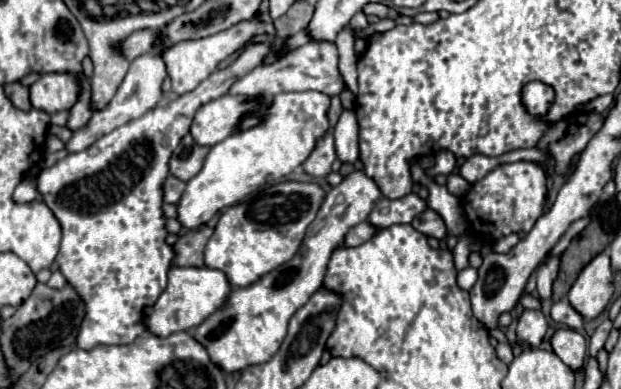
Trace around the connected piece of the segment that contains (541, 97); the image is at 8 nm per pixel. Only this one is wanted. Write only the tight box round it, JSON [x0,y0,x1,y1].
[523,80,555,116]

